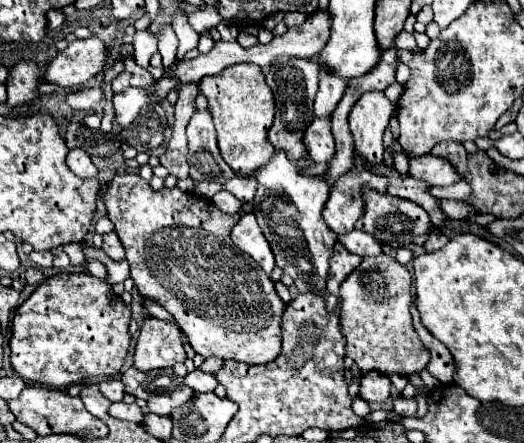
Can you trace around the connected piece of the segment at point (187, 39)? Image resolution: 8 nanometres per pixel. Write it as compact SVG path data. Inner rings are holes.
M174 17L174 31L176 31L176 37L178 37L178 53L176 53L176 63L166 69L166 75L168 75L168 77L174 75L180 59L182 59L190 49L196 49L196 47L198 47L198 39L200 39L200 35L190 27L190 23L188 23L186 17Z

